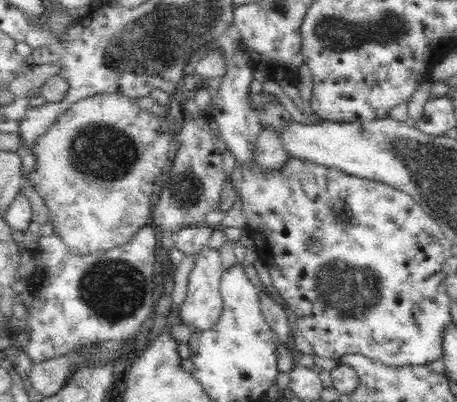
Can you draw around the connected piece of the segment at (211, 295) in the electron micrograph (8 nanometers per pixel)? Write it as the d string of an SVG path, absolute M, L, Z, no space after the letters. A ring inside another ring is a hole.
M204 246L195 257L195 267L189 275L187 294L178 308L177 320L195 330L211 329L223 313L223 299L220 293L220 280L224 273L220 254L215 249Z

